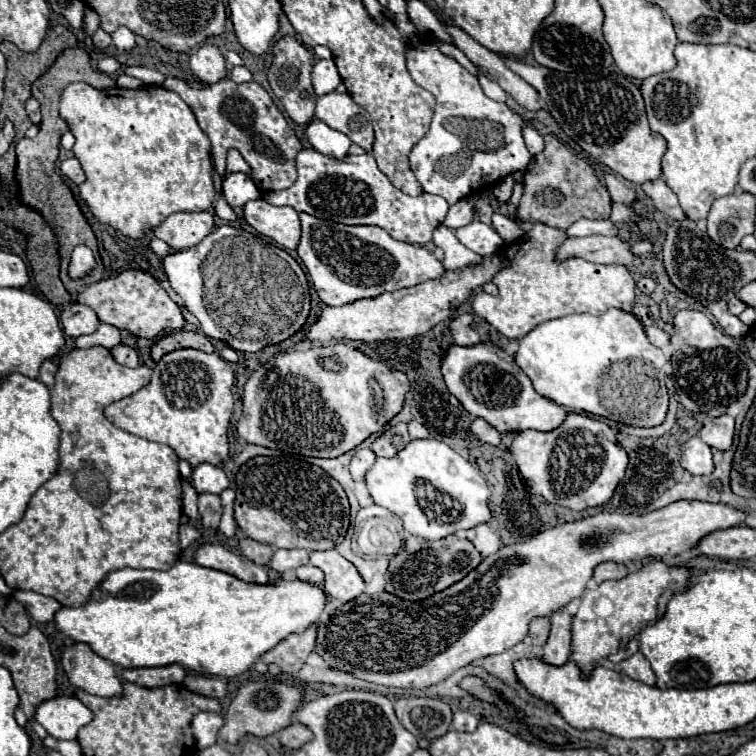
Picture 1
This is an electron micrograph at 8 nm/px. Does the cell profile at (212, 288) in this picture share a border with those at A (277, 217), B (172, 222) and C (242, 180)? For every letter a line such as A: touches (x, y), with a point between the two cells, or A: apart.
A: touches (271, 241)
B: touches (197, 243)
C: apart

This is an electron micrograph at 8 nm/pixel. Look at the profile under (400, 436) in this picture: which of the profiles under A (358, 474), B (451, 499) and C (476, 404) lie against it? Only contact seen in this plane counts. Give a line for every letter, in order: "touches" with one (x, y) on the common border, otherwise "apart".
A: touches (373, 452)
B: touches (397, 453)
C: apart

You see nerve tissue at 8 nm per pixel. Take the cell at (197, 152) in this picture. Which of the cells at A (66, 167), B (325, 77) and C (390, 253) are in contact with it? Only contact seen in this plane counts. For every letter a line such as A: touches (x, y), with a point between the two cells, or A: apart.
A: touches (80, 169)
B: apart
C: apart

